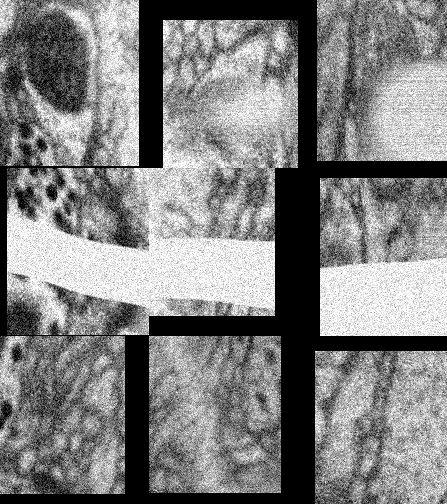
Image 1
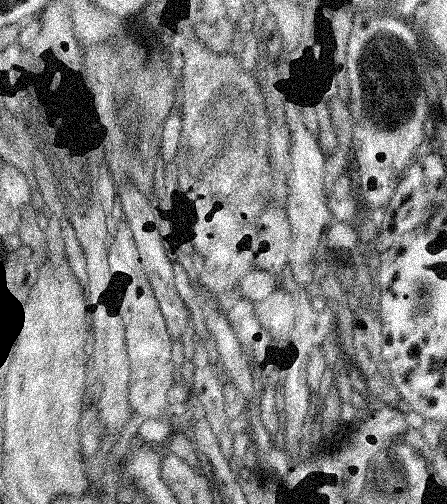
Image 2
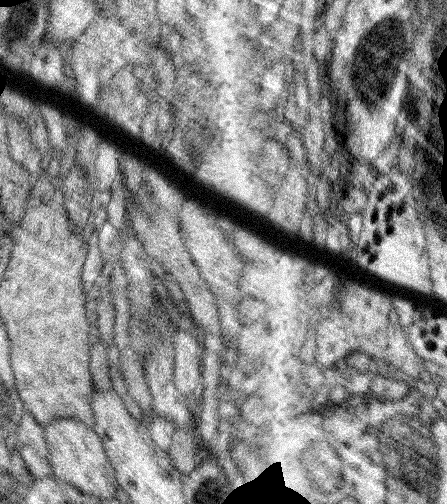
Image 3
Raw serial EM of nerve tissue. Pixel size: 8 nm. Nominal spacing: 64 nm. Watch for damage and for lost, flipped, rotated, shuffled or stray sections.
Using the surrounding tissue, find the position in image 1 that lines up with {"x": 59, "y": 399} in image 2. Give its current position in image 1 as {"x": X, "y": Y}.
{"x": 406, "y": 417}

